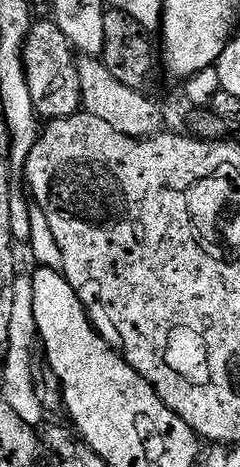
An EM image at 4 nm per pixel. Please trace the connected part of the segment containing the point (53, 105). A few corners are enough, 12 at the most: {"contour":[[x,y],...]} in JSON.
{"contour":[[50,18],[23,64],[40,120],[80,114],[77,55]]}

